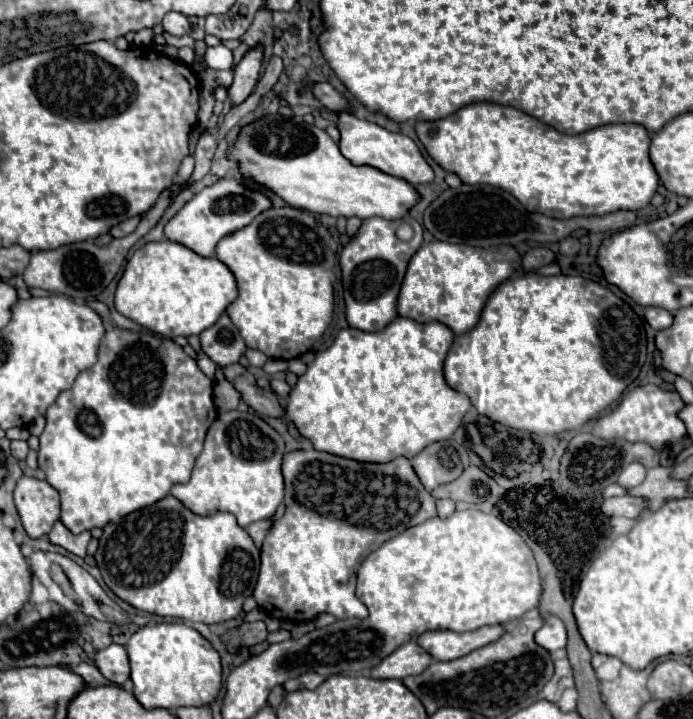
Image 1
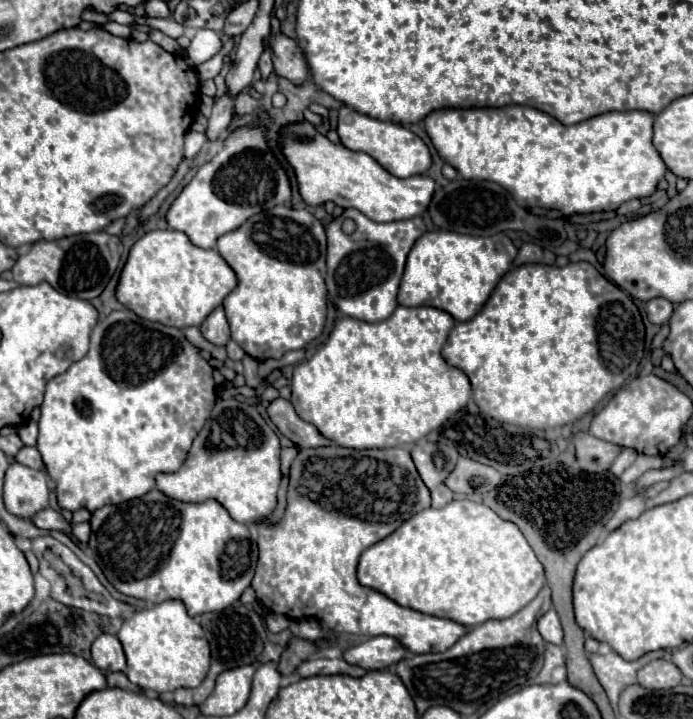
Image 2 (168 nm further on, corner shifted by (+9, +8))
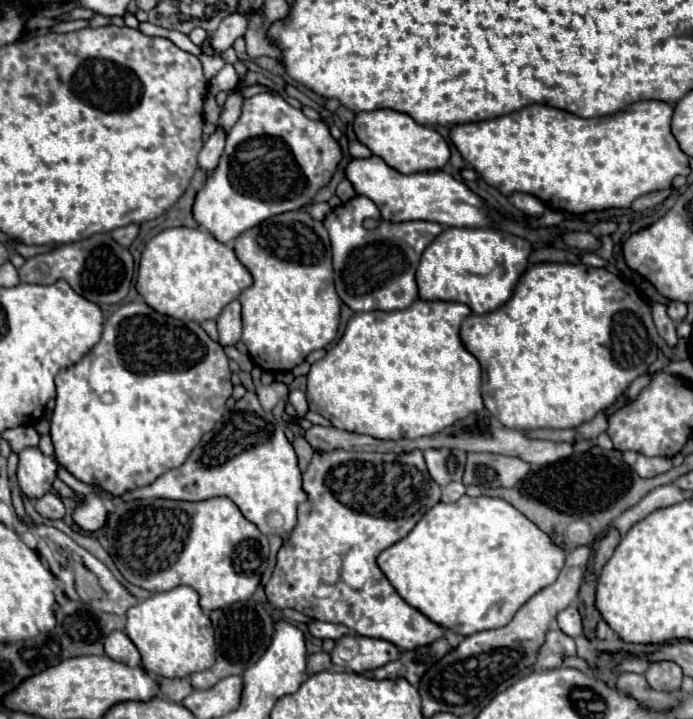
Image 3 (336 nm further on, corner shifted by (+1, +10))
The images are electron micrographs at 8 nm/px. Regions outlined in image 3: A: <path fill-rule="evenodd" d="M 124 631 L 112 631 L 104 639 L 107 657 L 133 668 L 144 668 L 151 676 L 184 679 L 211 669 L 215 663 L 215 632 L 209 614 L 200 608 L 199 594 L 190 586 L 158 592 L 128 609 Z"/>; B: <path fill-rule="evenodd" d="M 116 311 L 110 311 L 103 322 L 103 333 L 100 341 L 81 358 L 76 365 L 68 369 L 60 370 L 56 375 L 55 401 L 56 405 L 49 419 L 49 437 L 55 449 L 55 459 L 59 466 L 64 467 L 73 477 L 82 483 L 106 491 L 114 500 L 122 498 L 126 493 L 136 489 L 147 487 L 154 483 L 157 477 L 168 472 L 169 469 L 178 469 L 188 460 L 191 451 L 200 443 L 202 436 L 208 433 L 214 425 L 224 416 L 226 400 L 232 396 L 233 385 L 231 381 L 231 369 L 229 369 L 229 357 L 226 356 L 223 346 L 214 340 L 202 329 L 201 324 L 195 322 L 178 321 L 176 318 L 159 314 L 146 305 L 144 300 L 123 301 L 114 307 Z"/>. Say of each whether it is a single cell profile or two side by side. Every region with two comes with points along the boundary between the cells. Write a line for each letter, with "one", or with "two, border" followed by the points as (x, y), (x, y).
A: two, border (124, 631), (140, 655), (141, 667)
B: one

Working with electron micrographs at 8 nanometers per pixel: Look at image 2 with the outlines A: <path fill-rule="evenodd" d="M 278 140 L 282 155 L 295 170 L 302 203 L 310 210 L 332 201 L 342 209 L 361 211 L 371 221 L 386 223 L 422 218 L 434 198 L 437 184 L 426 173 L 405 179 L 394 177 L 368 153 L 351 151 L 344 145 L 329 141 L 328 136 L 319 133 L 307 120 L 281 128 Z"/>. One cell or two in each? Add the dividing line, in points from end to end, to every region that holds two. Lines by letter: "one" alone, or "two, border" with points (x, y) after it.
A: one

